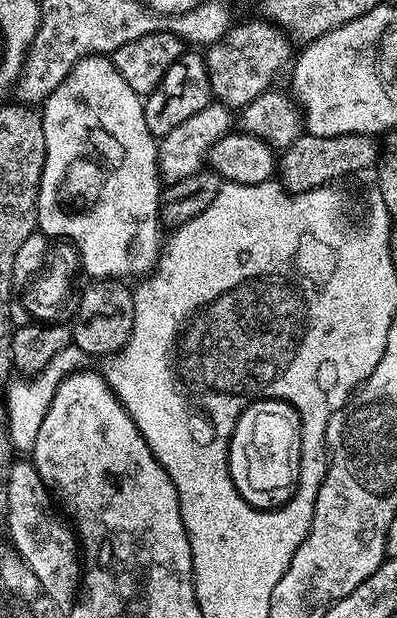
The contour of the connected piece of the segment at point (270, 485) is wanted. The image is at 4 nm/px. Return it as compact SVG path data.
M278 399L253 402L238 418L230 438L230 479L241 498L259 510L282 506L296 488L301 443L302 425L294 406Z

